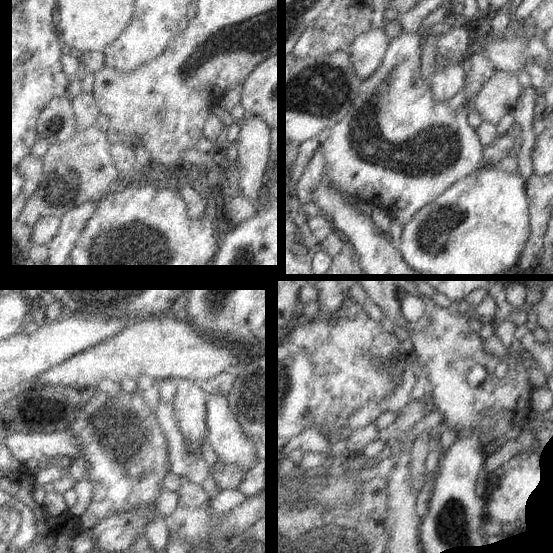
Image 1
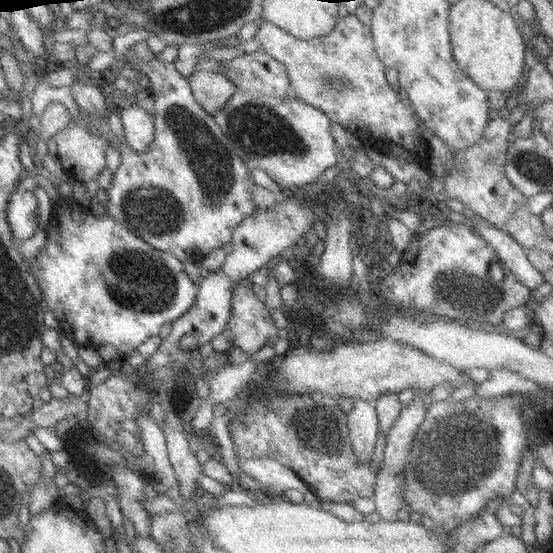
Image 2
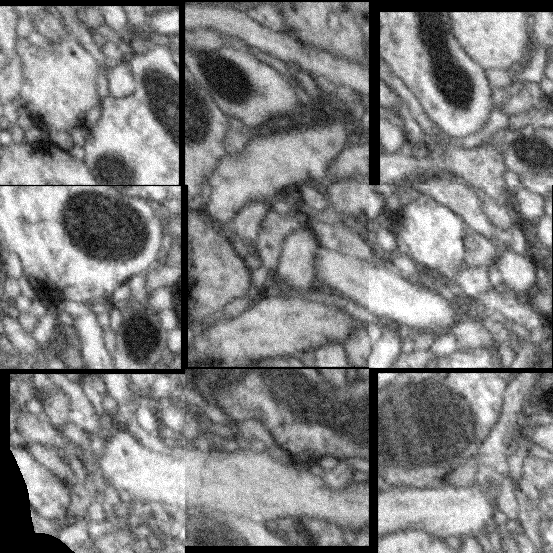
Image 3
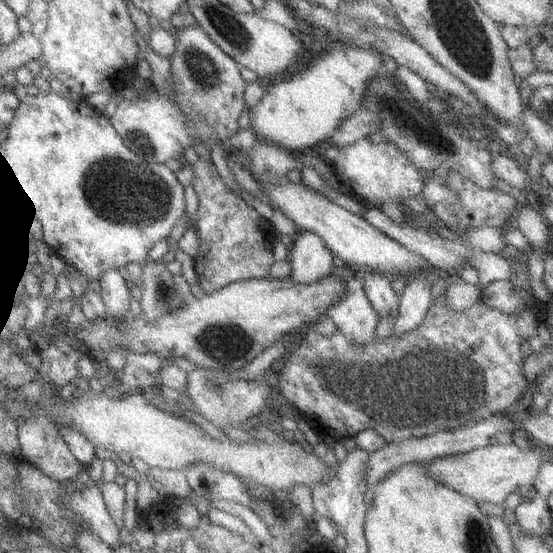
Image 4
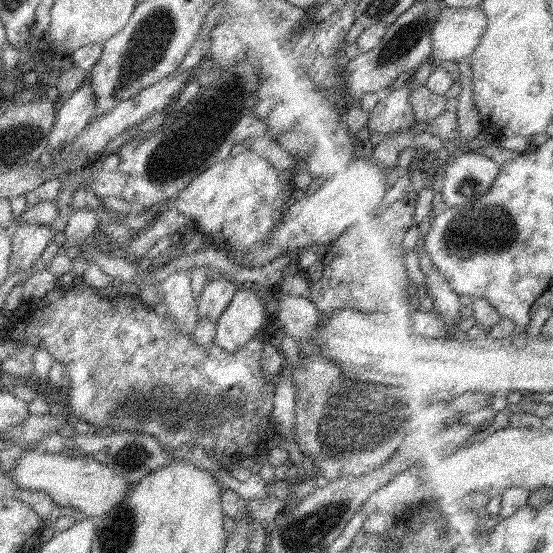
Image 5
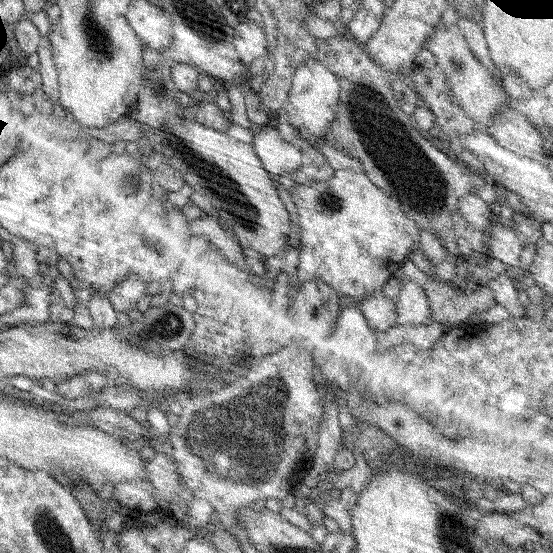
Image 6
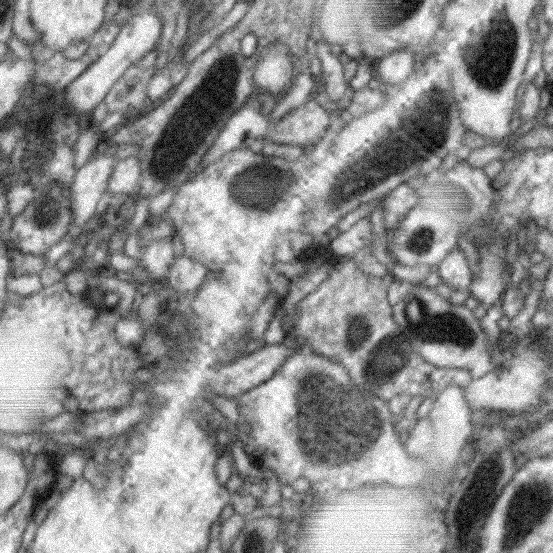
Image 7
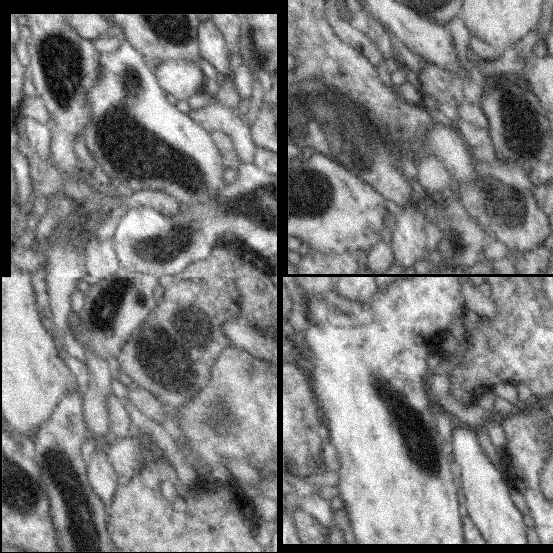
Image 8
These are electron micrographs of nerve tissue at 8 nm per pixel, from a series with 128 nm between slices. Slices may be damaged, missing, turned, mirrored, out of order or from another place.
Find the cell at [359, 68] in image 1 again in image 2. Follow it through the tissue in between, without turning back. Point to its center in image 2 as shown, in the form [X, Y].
[212, 90]

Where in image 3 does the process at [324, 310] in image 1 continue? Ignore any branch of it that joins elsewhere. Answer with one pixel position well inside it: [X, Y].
[217, 276]

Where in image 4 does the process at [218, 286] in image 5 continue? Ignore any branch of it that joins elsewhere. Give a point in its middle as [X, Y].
[378, 291]

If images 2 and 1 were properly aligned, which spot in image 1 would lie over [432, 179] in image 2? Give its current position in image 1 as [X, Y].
[154, 133]

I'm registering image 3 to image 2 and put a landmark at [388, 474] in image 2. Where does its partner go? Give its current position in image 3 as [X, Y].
[349, 429]

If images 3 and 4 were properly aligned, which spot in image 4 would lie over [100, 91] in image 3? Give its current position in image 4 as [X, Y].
[130, 53]

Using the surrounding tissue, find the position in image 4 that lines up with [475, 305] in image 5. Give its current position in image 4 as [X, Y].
[127, 263]

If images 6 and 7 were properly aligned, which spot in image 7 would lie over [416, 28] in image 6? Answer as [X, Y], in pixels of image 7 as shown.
[175, 4]

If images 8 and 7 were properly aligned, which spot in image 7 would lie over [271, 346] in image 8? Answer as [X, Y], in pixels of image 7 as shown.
[280, 351]

